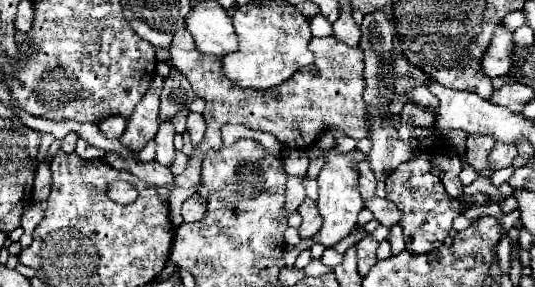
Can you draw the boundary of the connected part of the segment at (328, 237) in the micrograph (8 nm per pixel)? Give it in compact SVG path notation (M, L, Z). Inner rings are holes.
M331 150L327 156L327 164L323 166L317 182L319 182L319 200L317 208L319 214L323 216L323 226L313 238L302 239L297 246L287 246L284 252L284 261L286 266L293 266L301 251L311 248L313 244L321 244L325 248L333 248L339 240L349 236L357 228L357 216L363 210L363 200L359 194L359 182L357 182L357 172L351 168L353 162L359 158L367 158L363 152L353 150L347 154L341 154L337 150Z

